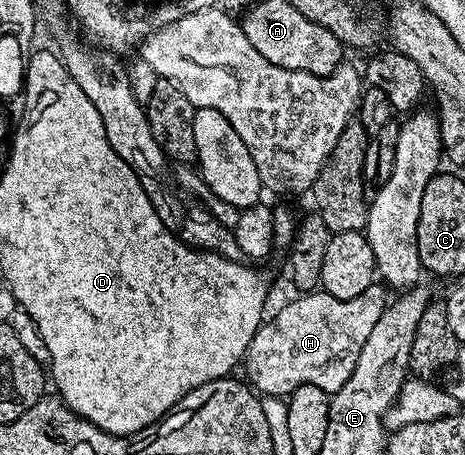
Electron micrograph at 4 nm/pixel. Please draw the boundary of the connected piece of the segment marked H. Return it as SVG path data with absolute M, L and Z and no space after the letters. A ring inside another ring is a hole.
M375 282L364 294L347 300L337 300L321 290L299 295L299 300L284 305L274 320L267 319L252 338L244 357L245 379L263 397L286 398L305 384L320 386L331 394L338 392L356 370L364 342L387 308L385 291L381 283Z

